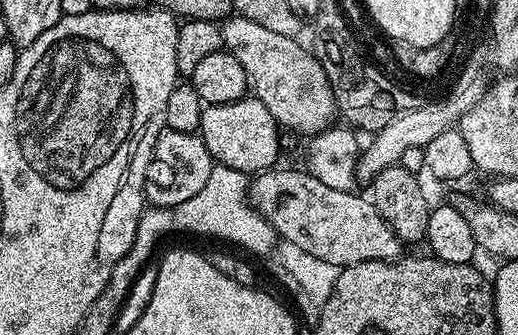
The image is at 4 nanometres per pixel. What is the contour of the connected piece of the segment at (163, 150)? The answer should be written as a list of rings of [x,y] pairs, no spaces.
[[[166,128],[160,129],[158,133],[143,192],[151,206],[176,206],[189,200],[189,196],[197,196],[197,192],[205,188],[205,180],[209,180],[213,165],[211,153],[209,148],[205,148],[198,133],[177,132]]]

